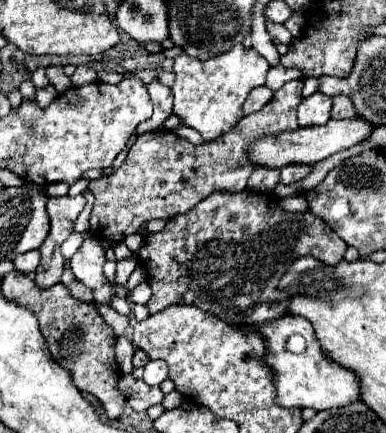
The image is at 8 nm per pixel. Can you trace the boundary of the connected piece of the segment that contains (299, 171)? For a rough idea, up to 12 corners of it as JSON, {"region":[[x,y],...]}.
{"region":[[290,163],[282,167],[280,183],[296,183],[310,175],[312,165]]}

